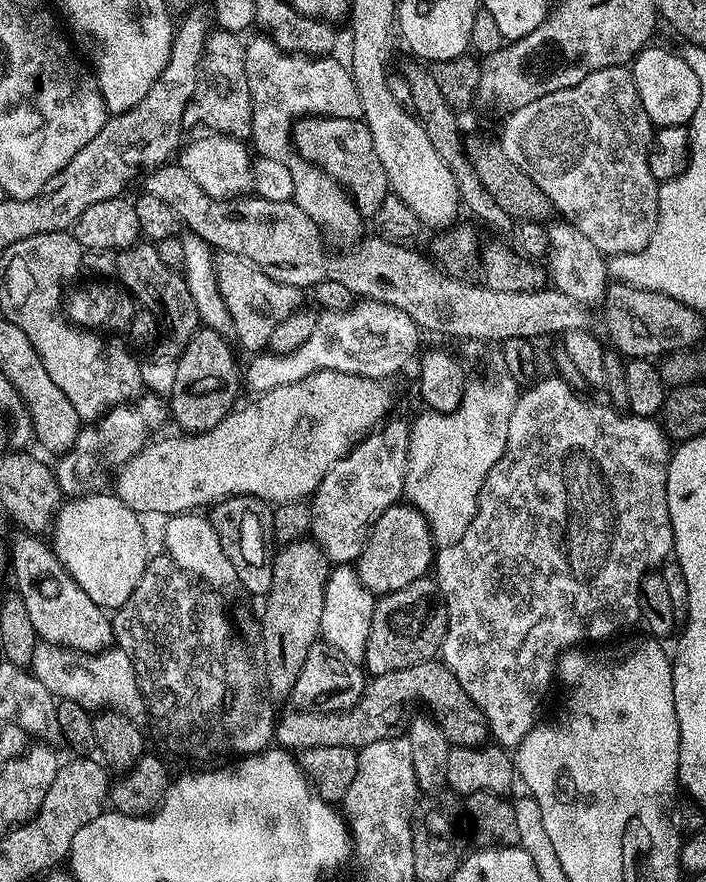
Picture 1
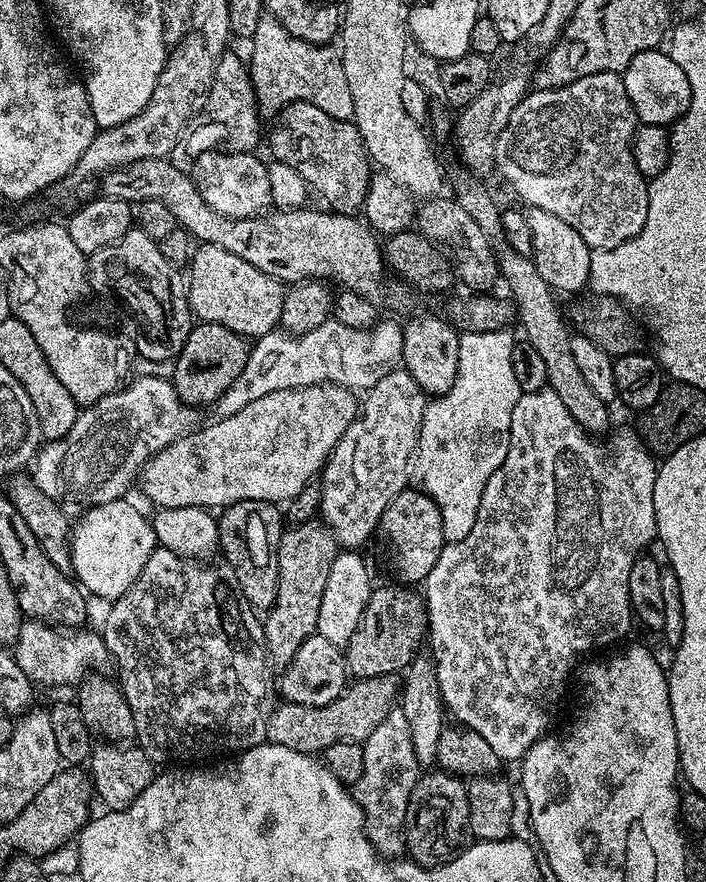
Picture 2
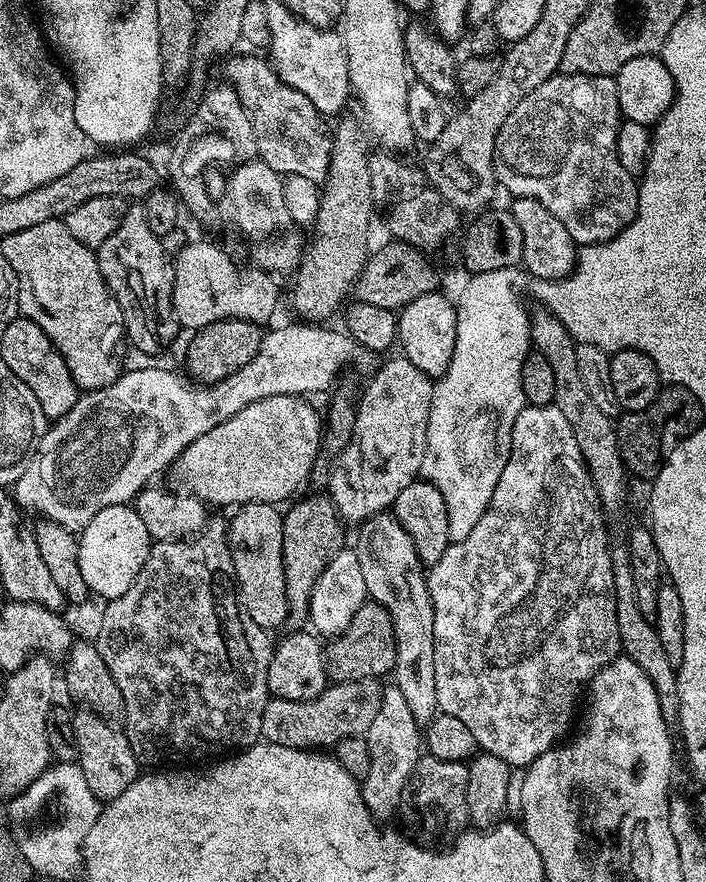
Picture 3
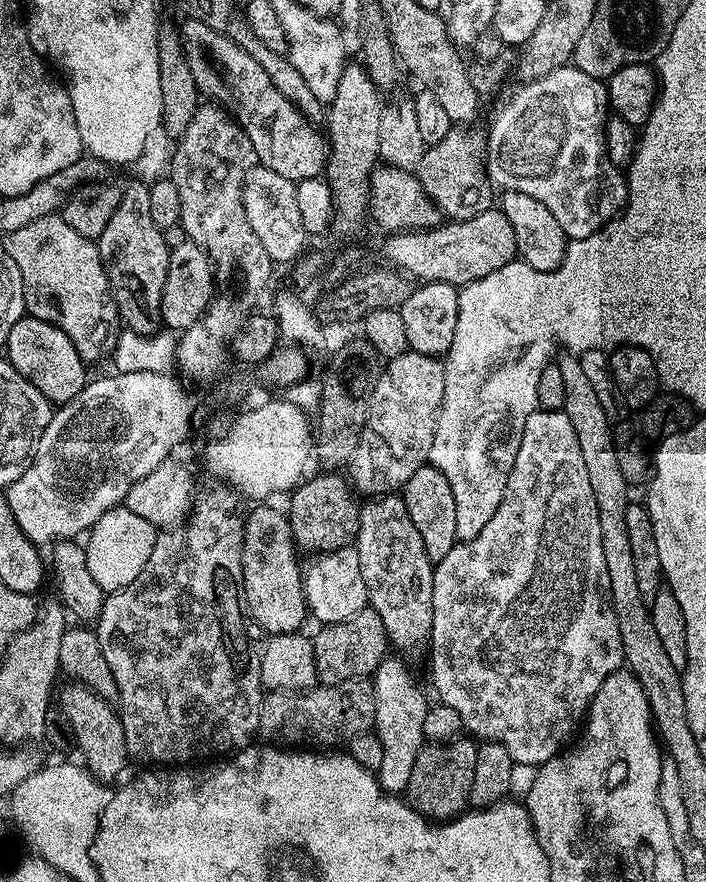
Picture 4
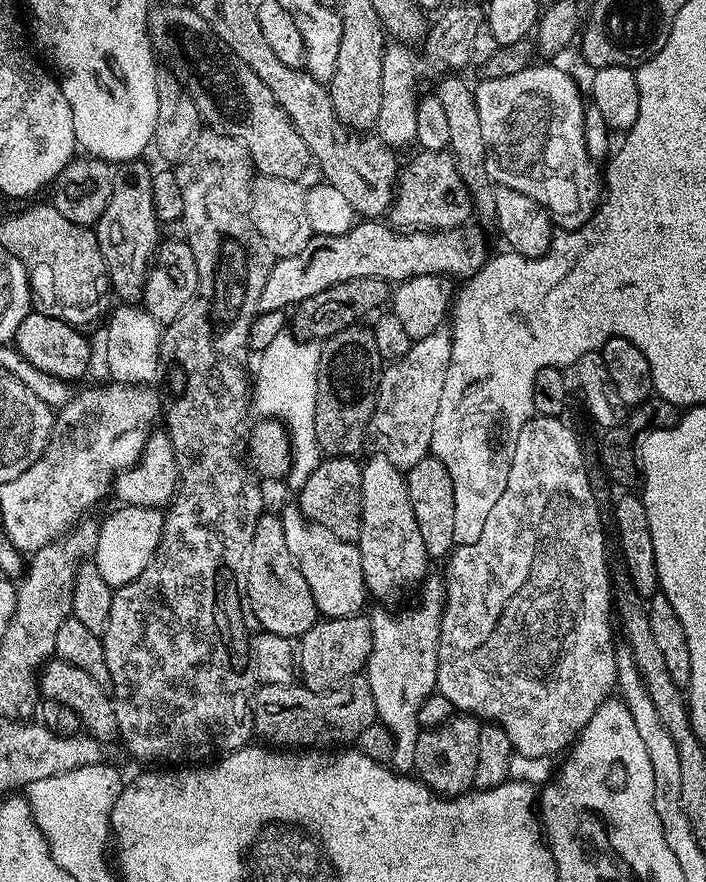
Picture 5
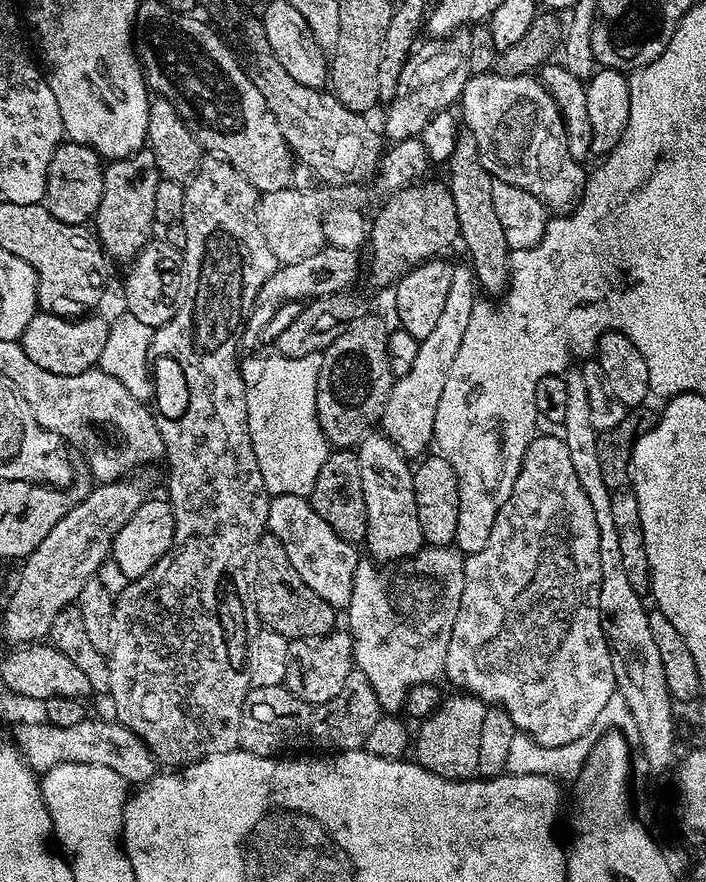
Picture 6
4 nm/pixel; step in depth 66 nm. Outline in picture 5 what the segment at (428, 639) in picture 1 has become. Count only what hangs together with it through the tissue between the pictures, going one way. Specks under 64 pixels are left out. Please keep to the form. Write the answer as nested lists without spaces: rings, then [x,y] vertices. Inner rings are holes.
[[[367,615],[343,616],[342,618],[321,618],[298,640],[298,680],[311,692],[331,692],[345,680],[365,671],[368,655],[372,649],[372,626]]]

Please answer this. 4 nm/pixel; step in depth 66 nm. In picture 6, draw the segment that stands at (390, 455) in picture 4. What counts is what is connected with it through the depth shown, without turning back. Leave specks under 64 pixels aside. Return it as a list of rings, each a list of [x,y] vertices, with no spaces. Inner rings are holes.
[[[457,263],[452,269],[450,291],[446,294],[438,323],[434,325],[434,330],[430,330],[430,334],[426,334],[424,340],[419,341],[414,366],[406,374],[395,377],[390,398],[380,416],[379,427],[384,435],[392,439],[394,446],[409,458],[423,457],[433,443],[434,414],[438,414],[438,398],[442,398],[442,386],[446,386],[450,366],[454,366],[454,358],[458,358],[458,346],[462,346],[462,334],[466,334],[466,326],[470,323],[470,314],[476,305],[477,296],[478,285],[471,267],[467,263]]]

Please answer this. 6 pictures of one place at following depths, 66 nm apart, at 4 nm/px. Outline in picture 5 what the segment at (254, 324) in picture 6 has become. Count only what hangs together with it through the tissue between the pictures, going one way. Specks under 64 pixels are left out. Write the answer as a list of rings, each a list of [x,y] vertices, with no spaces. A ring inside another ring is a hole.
[[[368,218],[357,223],[350,231],[341,236],[318,236],[313,235],[312,239],[298,250],[298,254],[281,256],[273,263],[270,270],[270,278],[266,278],[266,286],[262,286],[262,294],[258,298],[257,313],[284,312],[295,309],[304,299],[310,298],[324,290],[330,289],[342,282],[349,282],[351,279],[366,278],[373,276],[387,282],[399,282],[409,280],[415,276],[434,274],[435,276],[446,276],[449,278],[467,278],[473,276],[480,270],[490,258],[488,252],[488,240],[473,226],[463,228],[451,228],[445,232],[435,230],[397,230],[387,223],[377,222]]]

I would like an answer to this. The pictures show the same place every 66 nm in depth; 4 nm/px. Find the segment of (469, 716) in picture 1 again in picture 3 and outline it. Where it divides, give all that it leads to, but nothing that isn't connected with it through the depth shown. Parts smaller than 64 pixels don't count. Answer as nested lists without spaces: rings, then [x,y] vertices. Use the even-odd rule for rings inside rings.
[[[379,679],[341,680],[329,683],[325,692],[320,692],[306,700],[269,699],[262,714],[261,737],[267,743],[291,748],[309,750],[328,750],[338,742],[351,736],[364,736],[378,706],[382,695],[382,684]]]

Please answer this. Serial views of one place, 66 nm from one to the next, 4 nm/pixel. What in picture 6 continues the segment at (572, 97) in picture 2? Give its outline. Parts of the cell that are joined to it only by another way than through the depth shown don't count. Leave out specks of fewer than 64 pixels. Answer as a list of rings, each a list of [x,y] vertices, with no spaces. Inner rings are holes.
[[[495,71],[473,74],[462,90],[458,108],[464,111],[468,119],[467,131],[474,134],[482,166],[486,166],[493,181],[518,186],[534,194],[534,198],[538,198],[549,210],[571,209],[581,199],[586,172],[580,169],[581,161],[568,153],[568,138],[560,108],[535,75],[498,76]]]

